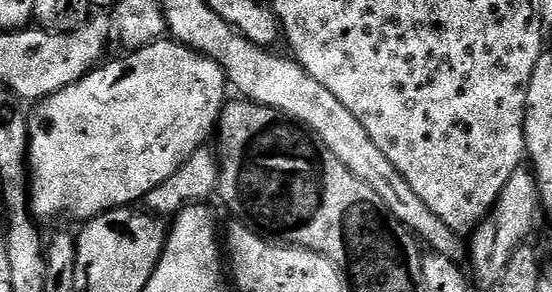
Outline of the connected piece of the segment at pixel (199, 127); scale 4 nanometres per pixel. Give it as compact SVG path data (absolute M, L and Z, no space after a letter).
M160 40L148 46L142 46L139 50L132 50L123 57L127 58L119 58L116 62L104 61L98 68L85 75L81 81L74 82L61 92L44 98L30 111L27 124L31 137L29 209L36 219L59 218L62 214L68 214L71 218L88 220L119 207L130 207L132 204L142 203L147 194L153 192L153 188L157 188L157 184L165 184L165 180L169 180L169 176L173 176L173 172L177 172L177 168L181 168L181 164L185 164L185 160L189 160L193 152L204 149L206 142L203 141L210 134L212 137L216 133L223 107L229 101L229 95L227 95L229 83L225 71L212 58L206 58L204 54L198 54L196 50L190 50L188 46L182 46L180 42L174 40Z

